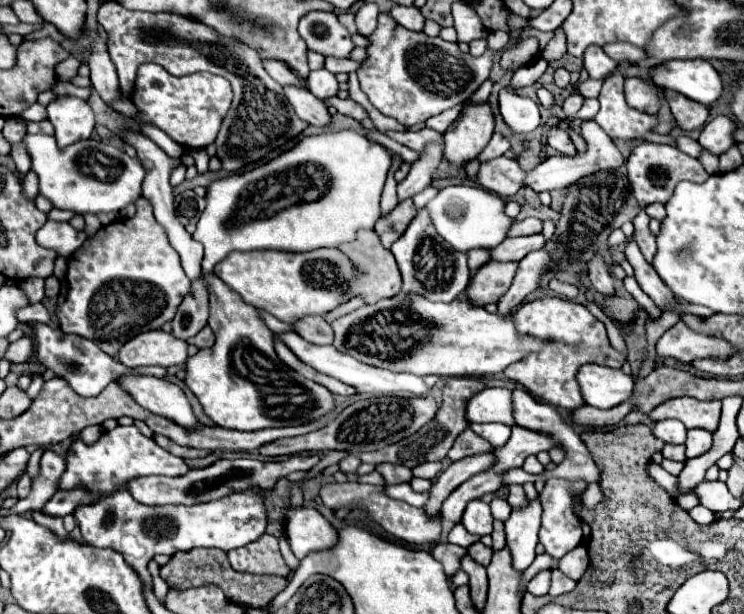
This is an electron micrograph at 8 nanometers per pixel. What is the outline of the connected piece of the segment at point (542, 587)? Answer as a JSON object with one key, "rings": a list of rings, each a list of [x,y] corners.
{"rings":[[[543,570],[539,572],[527,586],[527,590],[533,594],[533,596],[545,596],[549,592],[549,584],[551,584],[551,574],[549,570]]]}

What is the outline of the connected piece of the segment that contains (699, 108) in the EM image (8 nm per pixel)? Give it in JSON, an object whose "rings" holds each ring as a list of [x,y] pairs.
{"rings":[[[665,90],[665,100],[671,108],[675,126],[681,128],[681,130],[697,130],[705,124],[707,116],[709,116],[707,106],[703,106],[695,100],[689,100],[687,96],[677,94],[673,90]]]}

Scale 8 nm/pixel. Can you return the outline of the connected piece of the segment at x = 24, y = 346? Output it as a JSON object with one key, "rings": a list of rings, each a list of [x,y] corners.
{"rings":[[[23,336],[23,338],[19,338],[17,342],[9,344],[7,352],[3,354],[3,360],[11,362],[11,364],[25,362],[25,360],[31,356],[31,352],[33,352],[33,342],[31,342],[27,336]]]}

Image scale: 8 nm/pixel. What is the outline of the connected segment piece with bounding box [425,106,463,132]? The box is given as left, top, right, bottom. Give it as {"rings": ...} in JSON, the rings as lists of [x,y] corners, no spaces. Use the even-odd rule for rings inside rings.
{"rings":[[[455,106],[455,108],[451,108],[449,112],[443,112],[443,114],[433,116],[433,118],[429,118],[429,120],[425,122],[425,126],[435,128],[437,132],[445,132],[447,126],[449,126],[453,120],[457,120],[457,112],[459,112],[461,108],[463,108],[463,106]]]}

